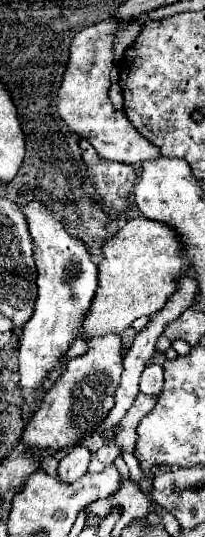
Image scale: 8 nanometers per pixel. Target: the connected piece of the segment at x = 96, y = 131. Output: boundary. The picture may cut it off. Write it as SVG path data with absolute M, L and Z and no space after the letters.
M106 19L76 33L70 43L70 57L58 91L58 115L66 121L70 131L88 139L100 157L118 163L138 165L150 157L158 157L160 149L146 141L128 121L124 113L118 113L110 101L110 69L112 69L112 39L120 21Z

